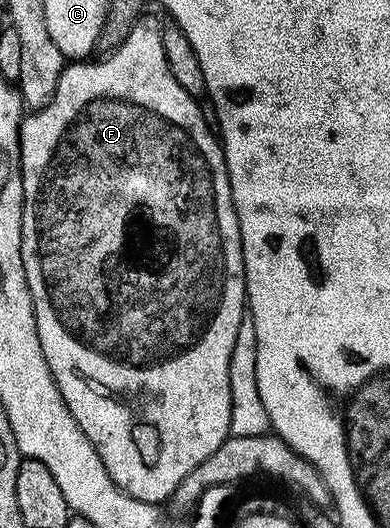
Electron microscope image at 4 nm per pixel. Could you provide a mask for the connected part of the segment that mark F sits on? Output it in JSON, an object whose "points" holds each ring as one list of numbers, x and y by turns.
{"points":[[149,16,139,19,137,26,132,28,131,35,128,36,124,44,118,50,95,60,78,60,67,65,60,76,60,84,52,96,52,100,42,110,27,113,22,119,21,127,18,131,18,143,22,153,22,259,24,260,24,272,28,280,28,288,32,296,34,305,34,315,36,316,36,332,40,336,40,348,44,360,48,360,48,368,60,388,60,396,64,396,64,404,68,404,68,412,76,416,76,424,88,436,88,440,96,448,104,468,112,476,112,480,125,494,130,494,141,502,152,502,162,504,162,501,169,499,177,488,174,478,183,478,195,470,200,463,230,434,230,413,232,412,232,396,230,395,229,384,229,360,232,350,236,345,237,333,240,329,241,316,248,310,248,299,246,297,246,265,242,259,242,241,240,240,240,228,238,227,238,214,234,211,234,201,230,191,230,177,226,171,226,158,222,154,222,148,215,131,206,123,206,118,202,115,199,103,180,84,176,84,176,76,168,68,168,60,164,56,164,44,162,43,162,31,160,22]]}

